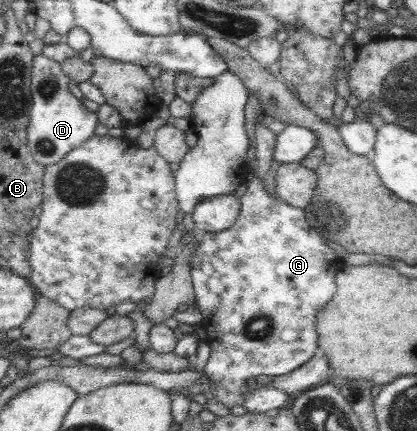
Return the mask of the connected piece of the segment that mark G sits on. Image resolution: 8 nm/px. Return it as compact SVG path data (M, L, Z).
M250 170L249 177L247 178L247 190L241 197L241 216L232 228L218 233L202 232L199 231L200 242L198 249L195 250L194 257L191 261L191 279L196 293L197 307L203 315L200 321L201 327L207 333L207 341L211 348L210 357L204 367L204 372L214 383L214 398L224 405L228 410L236 405L244 406L246 397L250 393L250 387L253 385L255 377L260 375L280 376L286 375L306 363L306 360L311 359L316 353L317 339L316 331L314 331L314 323L316 323L316 313L324 307L324 303L328 303L336 291L334 285L334 273L342 269L342 261L336 257L336 253L326 243L326 238L321 233L308 233L312 231L310 225L306 222L306 213L303 209L290 206L288 203L283 202L278 196L274 197L272 193L268 193L264 181L259 179L256 170Z

